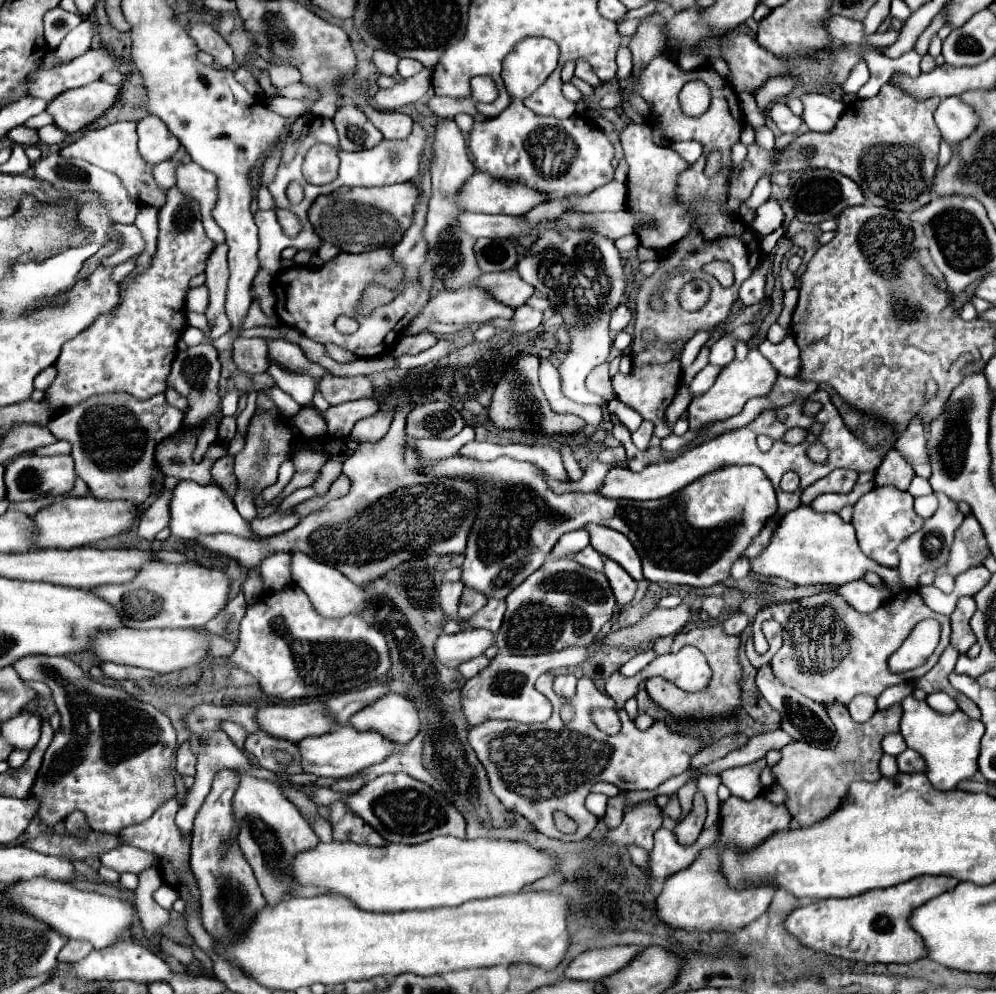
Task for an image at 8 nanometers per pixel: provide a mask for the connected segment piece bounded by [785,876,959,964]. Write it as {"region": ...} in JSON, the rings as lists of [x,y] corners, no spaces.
{"region":[[[919,876],[909,882],[871,890],[851,898],[827,898],[805,904],[787,916],[785,928],[809,950],[839,956],[865,964],[907,964],[927,956],[923,938],[909,926],[909,916],[915,908],[923,906],[935,896],[953,890],[959,880],[951,876]]]}

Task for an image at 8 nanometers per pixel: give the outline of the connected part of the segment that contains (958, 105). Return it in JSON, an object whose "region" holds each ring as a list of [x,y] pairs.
{"region":[[[959,96],[955,98],[943,98],[939,108],[935,110],[935,122],[941,130],[941,136],[949,144],[949,148],[955,152],[971,132],[979,126],[979,116],[975,116],[973,108],[965,104]]]}

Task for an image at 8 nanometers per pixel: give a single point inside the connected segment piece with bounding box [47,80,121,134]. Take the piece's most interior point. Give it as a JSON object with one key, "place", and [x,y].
{"place":[75,109]}

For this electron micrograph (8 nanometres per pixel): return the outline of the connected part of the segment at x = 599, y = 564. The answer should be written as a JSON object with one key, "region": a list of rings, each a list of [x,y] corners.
{"region":[[[591,546],[583,548],[583,550],[577,552],[577,554],[571,554],[569,558],[575,560],[575,562],[579,562],[581,566],[585,566],[585,568],[589,568],[589,570],[603,572],[603,560],[601,560],[601,554],[599,554],[595,548],[591,548]]]}

